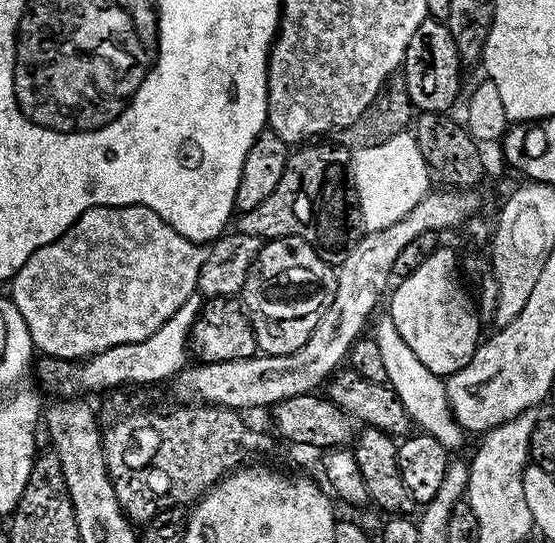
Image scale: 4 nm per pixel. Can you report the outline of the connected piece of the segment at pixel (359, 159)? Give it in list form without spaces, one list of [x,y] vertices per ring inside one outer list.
[[[404,132],[392,136],[385,144],[375,148],[363,148],[352,155],[353,179],[357,185],[357,195],[361,205],[361,216],[366,231],[391,228],[415,204],[419,204],[430,193],[431,171],[425,165],[419,152],[419,144],[412,133]]]

